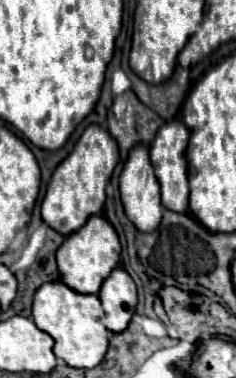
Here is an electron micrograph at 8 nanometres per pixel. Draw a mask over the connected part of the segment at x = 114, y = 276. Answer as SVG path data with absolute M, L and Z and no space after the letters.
M115 267L103 281L99 299L105 311L105 327L113 333L123 331L137 307L137 287L129 273L121 267Z

